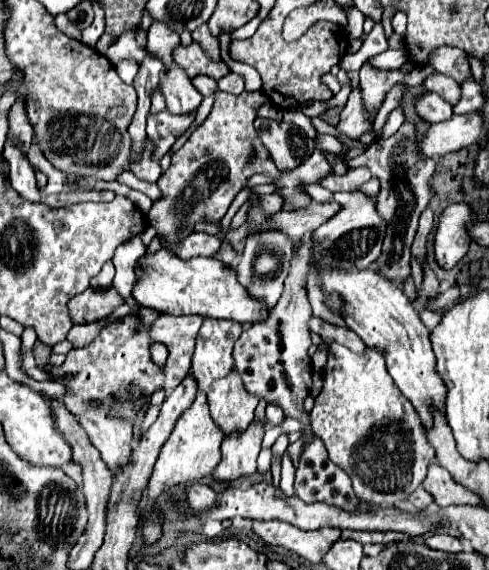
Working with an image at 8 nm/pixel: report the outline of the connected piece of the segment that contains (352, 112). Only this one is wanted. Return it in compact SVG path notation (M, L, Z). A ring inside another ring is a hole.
M357 88L351 92L345 108L341 110L341 122L339 122L337 130L347 134L347 138L357 140L371 126L371 122L365 118L363 112L365 110L363 110L363 100L361 100L361 88Z

